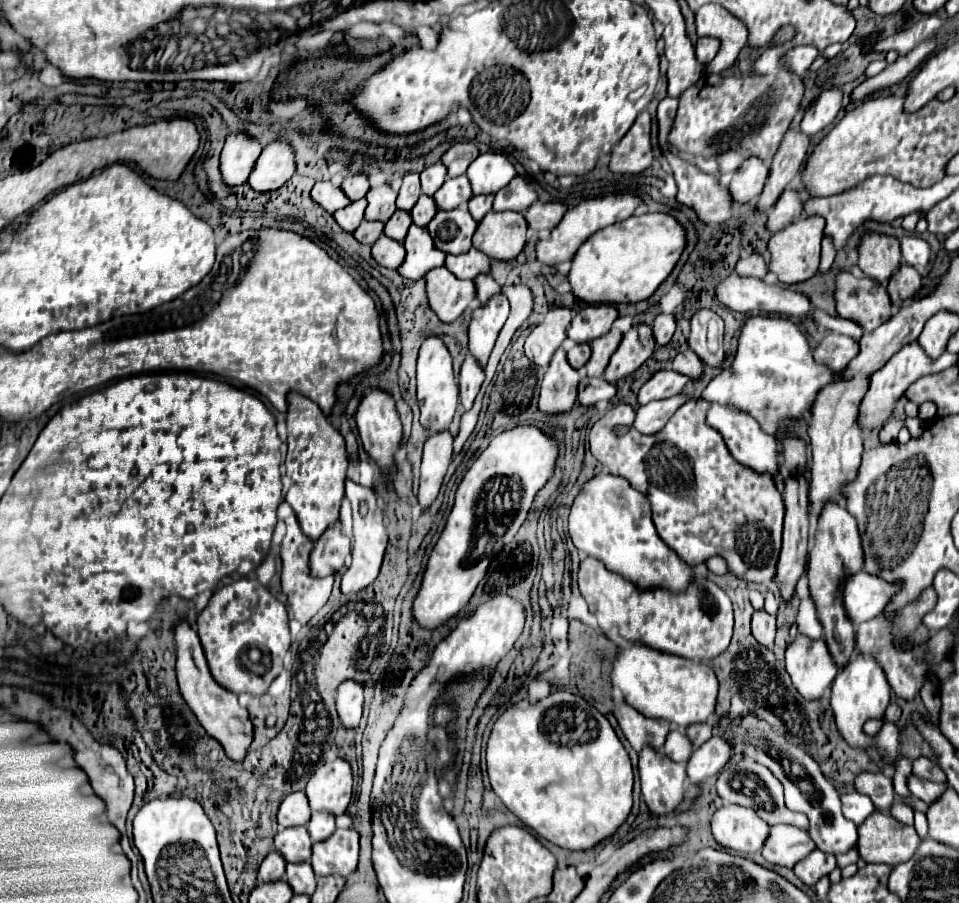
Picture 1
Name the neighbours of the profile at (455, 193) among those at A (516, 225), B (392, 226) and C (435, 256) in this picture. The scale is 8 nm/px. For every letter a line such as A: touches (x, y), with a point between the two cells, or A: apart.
A: apart
B: apart
C: apart

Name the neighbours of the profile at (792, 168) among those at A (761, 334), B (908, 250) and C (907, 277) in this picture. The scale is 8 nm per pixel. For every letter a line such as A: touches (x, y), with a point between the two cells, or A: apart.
A: apart
B: apart
C: apart

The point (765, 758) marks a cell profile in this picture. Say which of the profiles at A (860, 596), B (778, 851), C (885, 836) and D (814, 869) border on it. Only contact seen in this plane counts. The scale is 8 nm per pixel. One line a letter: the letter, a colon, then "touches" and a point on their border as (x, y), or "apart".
A: apart
B: touches (811, 839)
C: touches (857, 835)
D: touches (825, 851)

